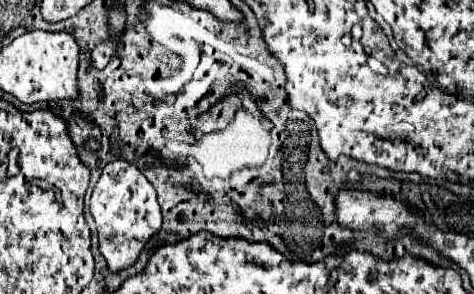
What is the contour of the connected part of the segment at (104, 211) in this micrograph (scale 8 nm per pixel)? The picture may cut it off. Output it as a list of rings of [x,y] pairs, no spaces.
[[[113,161],[103,169],[91,195],[91,215],[97,225],[101,255],[105,257],[111,273],[119,273],[139,259],[145,245],[161,229],[163,219],[155,187],[127,161]]]

